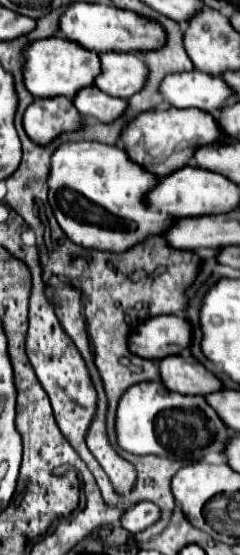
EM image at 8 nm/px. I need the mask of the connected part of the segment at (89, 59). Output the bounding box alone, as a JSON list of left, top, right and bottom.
[24,36,100,98]

